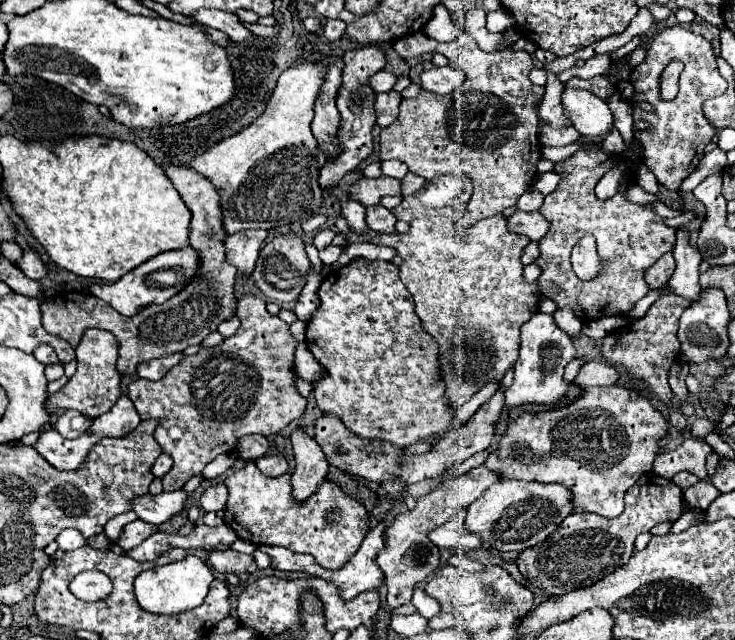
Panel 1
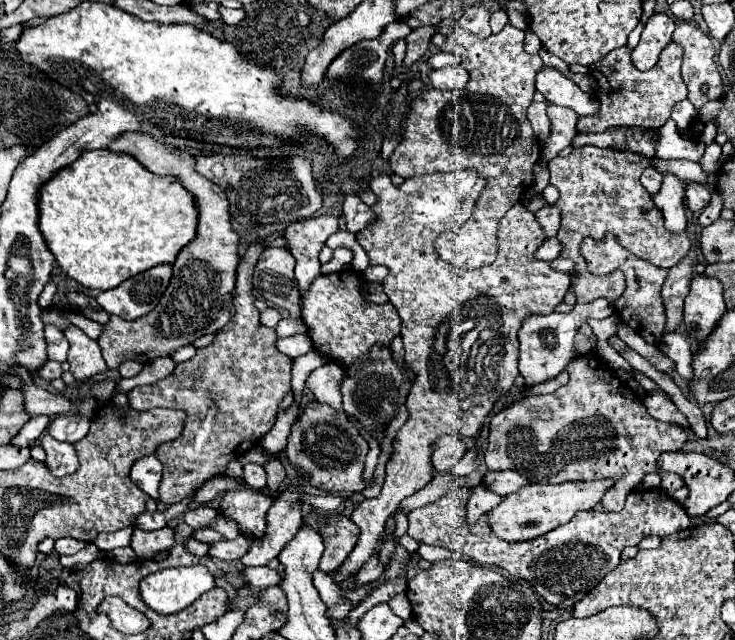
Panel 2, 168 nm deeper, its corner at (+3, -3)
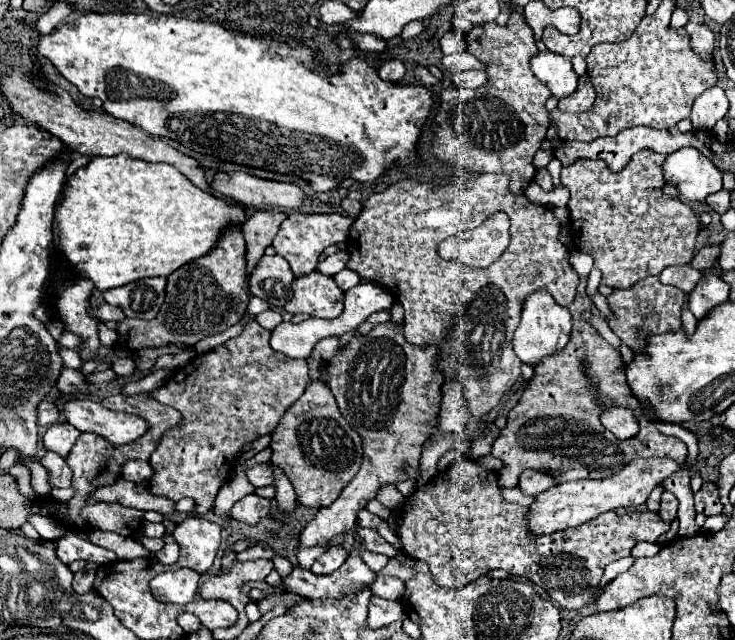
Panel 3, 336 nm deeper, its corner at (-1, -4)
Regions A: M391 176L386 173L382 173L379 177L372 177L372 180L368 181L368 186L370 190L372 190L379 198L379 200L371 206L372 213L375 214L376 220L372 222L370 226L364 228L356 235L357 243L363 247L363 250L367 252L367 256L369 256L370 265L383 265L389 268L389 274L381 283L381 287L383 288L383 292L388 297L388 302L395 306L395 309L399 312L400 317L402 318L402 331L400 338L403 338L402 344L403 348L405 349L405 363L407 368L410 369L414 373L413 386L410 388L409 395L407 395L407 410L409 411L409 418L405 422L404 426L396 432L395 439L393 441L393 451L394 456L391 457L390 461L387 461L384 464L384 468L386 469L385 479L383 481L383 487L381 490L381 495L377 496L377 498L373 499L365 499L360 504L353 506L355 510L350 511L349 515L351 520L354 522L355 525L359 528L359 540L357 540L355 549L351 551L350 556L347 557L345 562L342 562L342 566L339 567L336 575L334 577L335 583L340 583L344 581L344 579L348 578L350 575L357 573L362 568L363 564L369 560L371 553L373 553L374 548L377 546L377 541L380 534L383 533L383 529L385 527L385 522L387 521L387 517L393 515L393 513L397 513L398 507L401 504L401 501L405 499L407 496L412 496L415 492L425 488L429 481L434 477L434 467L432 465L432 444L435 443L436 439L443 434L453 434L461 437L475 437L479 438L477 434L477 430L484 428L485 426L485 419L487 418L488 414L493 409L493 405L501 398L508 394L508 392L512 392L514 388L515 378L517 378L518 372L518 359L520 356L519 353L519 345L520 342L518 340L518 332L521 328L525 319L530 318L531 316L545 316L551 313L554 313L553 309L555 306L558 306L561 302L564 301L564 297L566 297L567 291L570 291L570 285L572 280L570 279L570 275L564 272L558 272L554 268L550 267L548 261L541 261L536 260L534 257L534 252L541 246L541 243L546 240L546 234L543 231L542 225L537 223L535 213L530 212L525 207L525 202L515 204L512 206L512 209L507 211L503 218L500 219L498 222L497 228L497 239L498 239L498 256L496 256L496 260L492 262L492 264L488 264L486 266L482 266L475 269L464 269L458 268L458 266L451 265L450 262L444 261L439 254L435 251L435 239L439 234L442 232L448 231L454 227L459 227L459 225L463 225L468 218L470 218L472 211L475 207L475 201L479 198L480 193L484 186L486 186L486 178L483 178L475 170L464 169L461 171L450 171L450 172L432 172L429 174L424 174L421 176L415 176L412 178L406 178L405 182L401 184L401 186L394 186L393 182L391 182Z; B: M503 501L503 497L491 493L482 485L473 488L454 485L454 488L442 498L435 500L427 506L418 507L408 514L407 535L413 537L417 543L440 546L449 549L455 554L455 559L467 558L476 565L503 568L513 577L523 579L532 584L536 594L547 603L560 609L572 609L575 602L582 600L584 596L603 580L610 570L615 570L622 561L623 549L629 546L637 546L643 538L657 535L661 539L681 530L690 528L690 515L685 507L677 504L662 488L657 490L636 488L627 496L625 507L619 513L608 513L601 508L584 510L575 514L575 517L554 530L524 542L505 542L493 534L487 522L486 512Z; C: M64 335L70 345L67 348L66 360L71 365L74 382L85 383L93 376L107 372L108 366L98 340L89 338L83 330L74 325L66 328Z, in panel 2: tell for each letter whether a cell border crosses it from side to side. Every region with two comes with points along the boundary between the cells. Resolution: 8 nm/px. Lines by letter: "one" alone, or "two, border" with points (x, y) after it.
A: one
B: two, border (470, 488), (465, 505), (465, 520), (471, 524), (482, 515), (485, 515)
C: one

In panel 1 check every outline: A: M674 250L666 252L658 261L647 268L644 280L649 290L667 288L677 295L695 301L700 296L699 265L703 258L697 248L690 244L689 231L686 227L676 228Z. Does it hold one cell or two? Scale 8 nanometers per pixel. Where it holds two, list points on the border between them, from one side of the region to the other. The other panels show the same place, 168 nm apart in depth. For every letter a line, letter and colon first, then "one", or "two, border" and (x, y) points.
A: two, border (672, 252), (675, 266), (671, 276), (665, 283), (665, 287)

